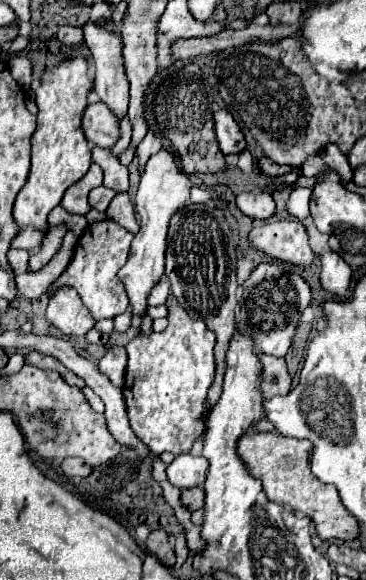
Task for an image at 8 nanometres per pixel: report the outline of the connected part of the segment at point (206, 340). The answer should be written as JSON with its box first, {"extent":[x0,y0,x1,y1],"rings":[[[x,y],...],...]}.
{"extent":[124,304,216,456],"rings":[[[168,304],[168,316],[166,316],[166,318],[168,318],[166,330],[162,330],[162,332],[152,332],[152,334],[148,334],[148,336],[142,336],[142,334],[140,334],[140,336],[136,336],[132,342],[126,344],[128,366],[126,366],[124,398],[126,398],[126,406],[128,406],[128,418],[130,418],[130,426],[132,426],[132,430],[134,430],[134,434],[150,448],[150,452],[152,452],[154,456],[160,456],[162,452],[172,452],[172,454],[176,454],[176,456],[178,456],[178,454],[184,454],[184,452],[190,452],[192,444],[194,444],[196,440],[202,438],[202,434],[204,434],[204,430],[206,430],[204,420],[208,418],[208,410],[210,410],[206,398],[208,398],[208,390],[210,390],[210,386],[212,386],[212,382],[214,382],[214,372],[216,372],[216,362],[214,362],[214,344],[216,344],[216,336],[214,336],[214,332],[208,330],[208,326],[206,326],[202,320],[190,318],[188,312],[186,312],[180,304]]]}

